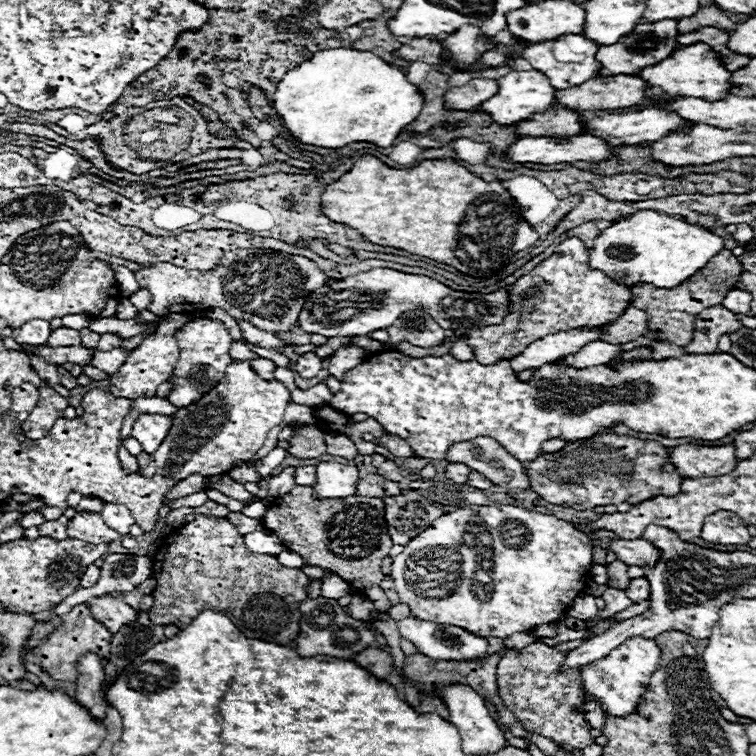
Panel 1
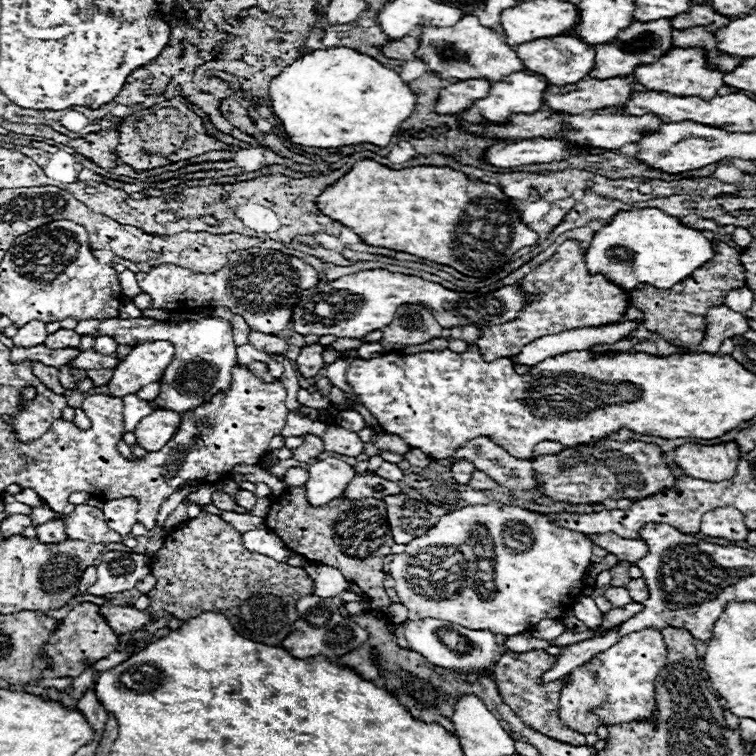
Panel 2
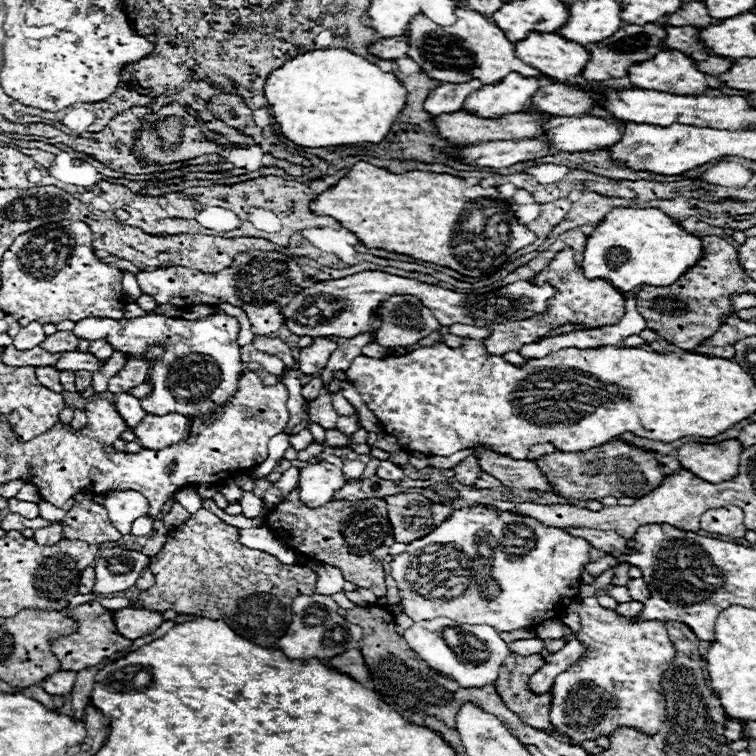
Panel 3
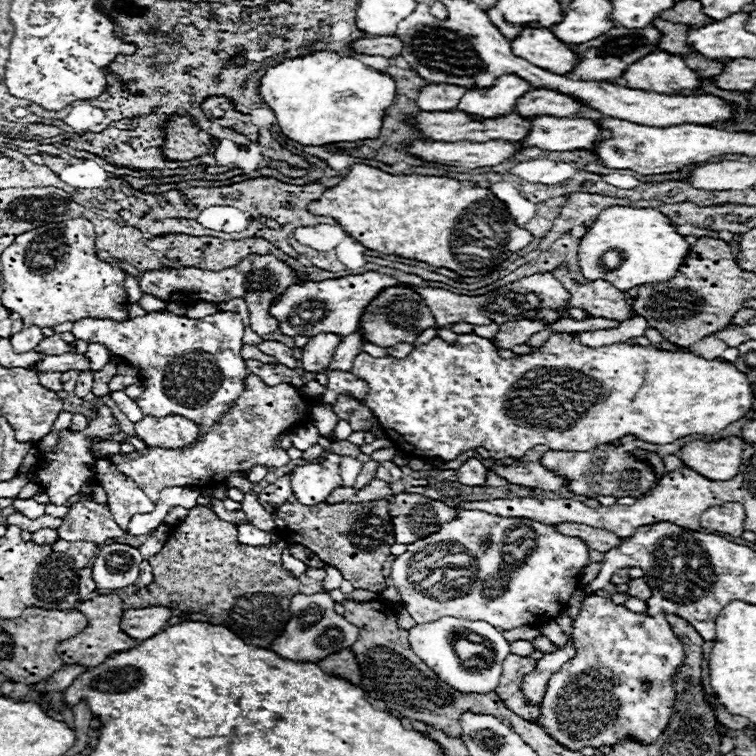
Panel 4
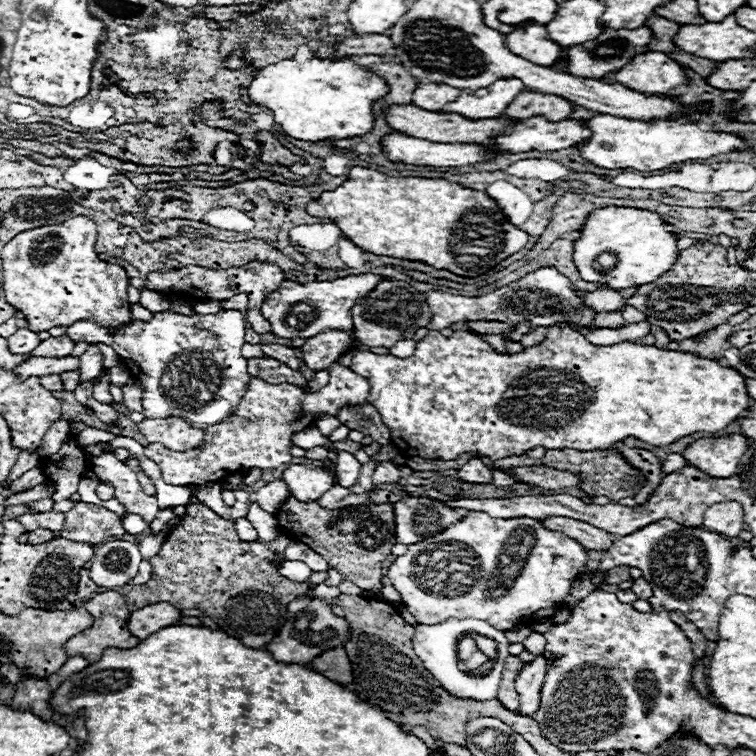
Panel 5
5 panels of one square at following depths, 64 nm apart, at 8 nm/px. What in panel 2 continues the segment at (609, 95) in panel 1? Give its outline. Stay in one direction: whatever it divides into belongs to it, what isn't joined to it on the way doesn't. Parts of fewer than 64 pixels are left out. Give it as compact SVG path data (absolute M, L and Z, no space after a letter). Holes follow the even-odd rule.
M588 78L566 86L546 86L544 106L562 114L582 114L586 110L622 106L630 94L630 82L624 78Z

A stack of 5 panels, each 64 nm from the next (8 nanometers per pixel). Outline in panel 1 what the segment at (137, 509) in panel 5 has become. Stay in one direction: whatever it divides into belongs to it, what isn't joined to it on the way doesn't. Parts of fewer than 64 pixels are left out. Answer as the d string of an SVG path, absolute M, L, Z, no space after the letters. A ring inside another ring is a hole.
M106 502L104 504L104 510L100 512L104 522L108 526L112 526L112 530L116 530L118 534L128 534L130 532L130 526L134 524L134 518L132 518L132 512L124 506L124 504L112 504L112 502Z

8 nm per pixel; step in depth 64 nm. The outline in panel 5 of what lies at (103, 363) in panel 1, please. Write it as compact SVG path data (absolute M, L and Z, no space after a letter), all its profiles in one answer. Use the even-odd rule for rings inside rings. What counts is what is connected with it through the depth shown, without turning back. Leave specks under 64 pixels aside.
M30 356L28 360L20 362L14 368L14 374L20 380L26 380L30 376L44 376L44 374L62 374L68 370L76 370L78 358L68 356L68 358L34 358Z

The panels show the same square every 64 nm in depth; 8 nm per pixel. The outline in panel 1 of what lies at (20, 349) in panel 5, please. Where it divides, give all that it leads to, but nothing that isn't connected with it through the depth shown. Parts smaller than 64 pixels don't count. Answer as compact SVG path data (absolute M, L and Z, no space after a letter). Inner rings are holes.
M32 320L20 328L20 334L14 338L18 344L30 344L30 346L40 346L46 344L50 336L50 322L48 320Z

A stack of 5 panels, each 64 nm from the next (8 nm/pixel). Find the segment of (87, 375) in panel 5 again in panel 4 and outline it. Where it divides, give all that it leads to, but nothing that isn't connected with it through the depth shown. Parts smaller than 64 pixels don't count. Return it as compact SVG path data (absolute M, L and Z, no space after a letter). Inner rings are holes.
M90 344L90 346L88 346L88 352L86 352L84 356L86 356L86 360L90 362L90 372L92 372L92 374L98 372L98 370L102 370L102 368L108 364L108 360L110 360L108 348L102 346L102 344Z

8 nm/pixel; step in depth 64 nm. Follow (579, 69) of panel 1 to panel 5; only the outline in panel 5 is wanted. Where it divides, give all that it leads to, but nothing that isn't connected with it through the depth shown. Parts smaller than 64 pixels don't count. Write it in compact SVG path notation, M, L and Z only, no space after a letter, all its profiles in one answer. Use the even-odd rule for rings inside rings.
M526 24L504 34L504 44L512 54L520 54L520 58L528 58L530 62L540 62L540 66L556 66L564 52L562 46L544 38L544 26L540 24Z

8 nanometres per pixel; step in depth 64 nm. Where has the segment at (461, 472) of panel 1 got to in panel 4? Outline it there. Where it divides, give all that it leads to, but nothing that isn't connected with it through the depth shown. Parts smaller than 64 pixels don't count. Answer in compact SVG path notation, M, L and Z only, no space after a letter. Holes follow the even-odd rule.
M468 458L456 470L456 476L466 486L484 486L486 484L486 476L488 476L488 468L478 458Z

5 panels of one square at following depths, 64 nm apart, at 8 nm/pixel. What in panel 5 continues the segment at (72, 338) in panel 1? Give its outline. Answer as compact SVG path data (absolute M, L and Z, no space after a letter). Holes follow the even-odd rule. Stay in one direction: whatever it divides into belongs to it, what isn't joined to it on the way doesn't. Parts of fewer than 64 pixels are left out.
M50 336L48 340L42 340L38 344L38 348L32 352L32 356L40 356L40 358L64 358L70 356L74 348L74 342L66 336Z

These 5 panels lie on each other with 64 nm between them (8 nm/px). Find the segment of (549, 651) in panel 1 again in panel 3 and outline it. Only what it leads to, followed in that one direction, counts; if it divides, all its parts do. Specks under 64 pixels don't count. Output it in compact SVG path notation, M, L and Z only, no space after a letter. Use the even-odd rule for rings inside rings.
M510 654L504 660L504 666L500 666L496 692L506 702L506 706L520 716L522 722L528 722L528 726L536 726L538 730L552 734L552 726L548 720L548 710L552 700L550 692L542 696L534 696L532 690L528 690L528 678L542 664L544 658L540 654L532 654L532 656Z

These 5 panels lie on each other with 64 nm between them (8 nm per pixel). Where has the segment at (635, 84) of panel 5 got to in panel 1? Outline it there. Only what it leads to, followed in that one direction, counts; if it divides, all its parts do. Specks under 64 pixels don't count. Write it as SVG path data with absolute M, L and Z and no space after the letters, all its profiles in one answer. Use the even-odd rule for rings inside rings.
M696 44L696 46L682 46L676 48L664 62L658 62L656 66L648 66L646 70L640 70L640 78L648 82L650 86L660 86L670 96L694 96L704 100L716 100L724 98L734 84L728 82L730 72L716 62L716 52L710 50L710 46Z

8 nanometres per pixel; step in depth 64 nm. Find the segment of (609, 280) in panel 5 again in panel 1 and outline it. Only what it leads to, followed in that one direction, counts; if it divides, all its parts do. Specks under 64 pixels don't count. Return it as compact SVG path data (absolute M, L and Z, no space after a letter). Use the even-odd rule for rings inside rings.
M638 210L616 220L594 238L594 246L590 248L590 268L604 270L604 274L626 286L646 282L656 288L674 288L696 274L696 270L704 268L704 264L722 248L722 238L706 228L656 210Z

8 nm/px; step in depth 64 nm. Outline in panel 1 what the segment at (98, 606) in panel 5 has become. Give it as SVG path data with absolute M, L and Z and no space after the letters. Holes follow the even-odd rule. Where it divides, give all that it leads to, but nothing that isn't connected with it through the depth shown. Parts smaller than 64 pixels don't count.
M78 604L62 618L58 628L48 638L44 638L44 642L40 646L34 648L34 654L42 660L44 672L48 672L54 680L74 682L78 678L76 660L80 656L84 656L86 652L94 652L100 658L104 658L110 652L110 648L112 648L110 642L112 642L112 634L108 632L108 628L102 622L92 618L90 608L86 604Z

